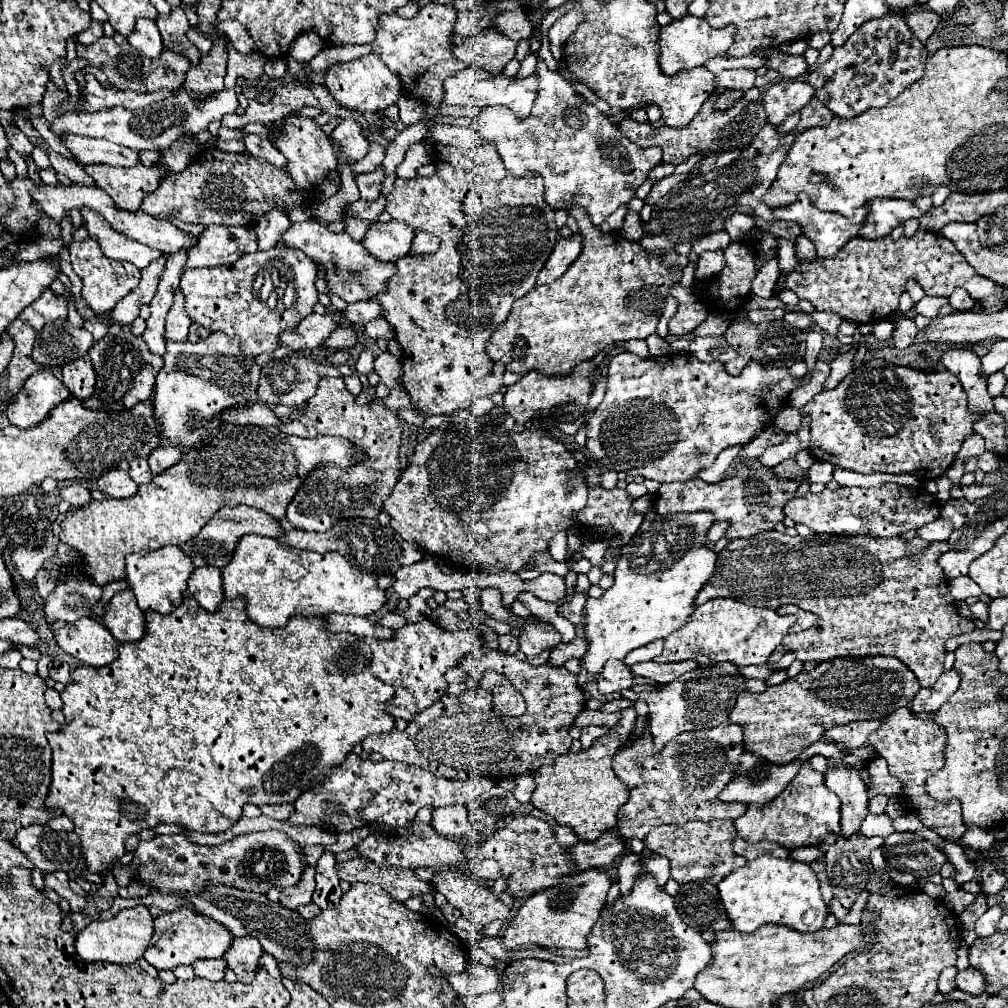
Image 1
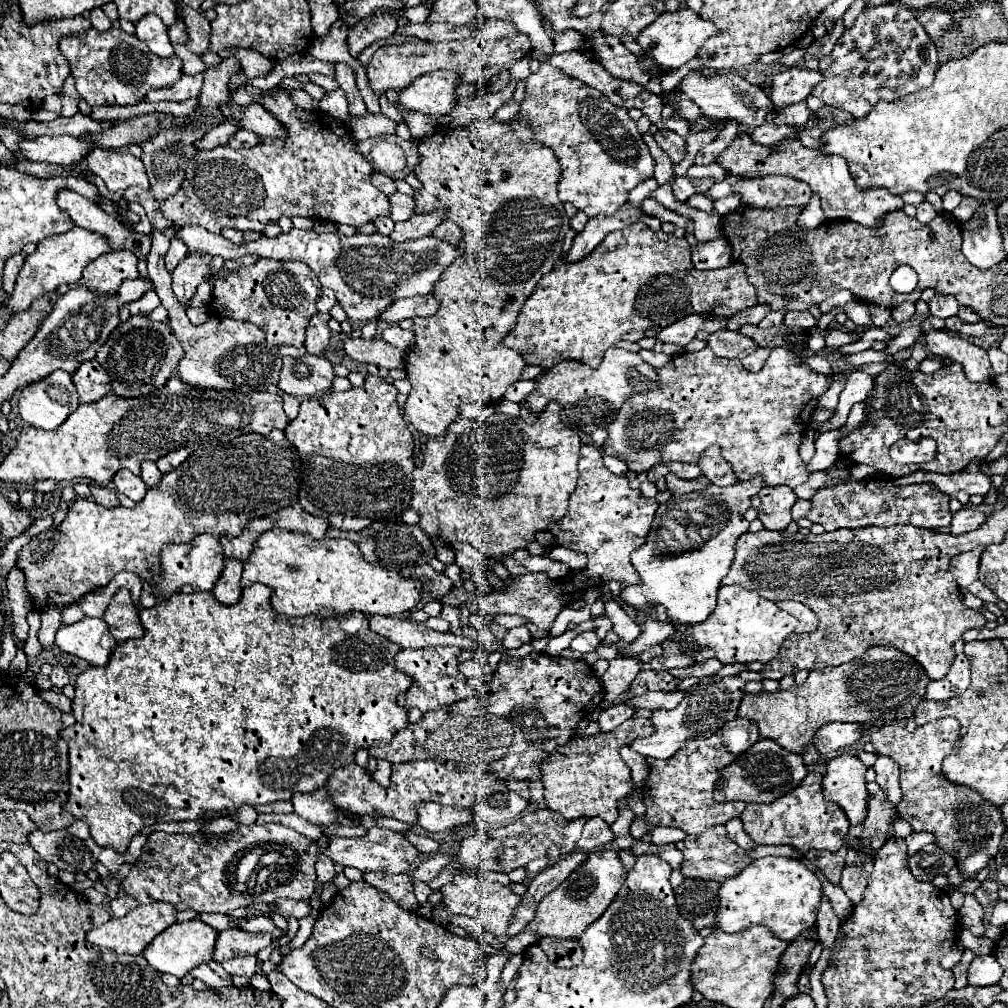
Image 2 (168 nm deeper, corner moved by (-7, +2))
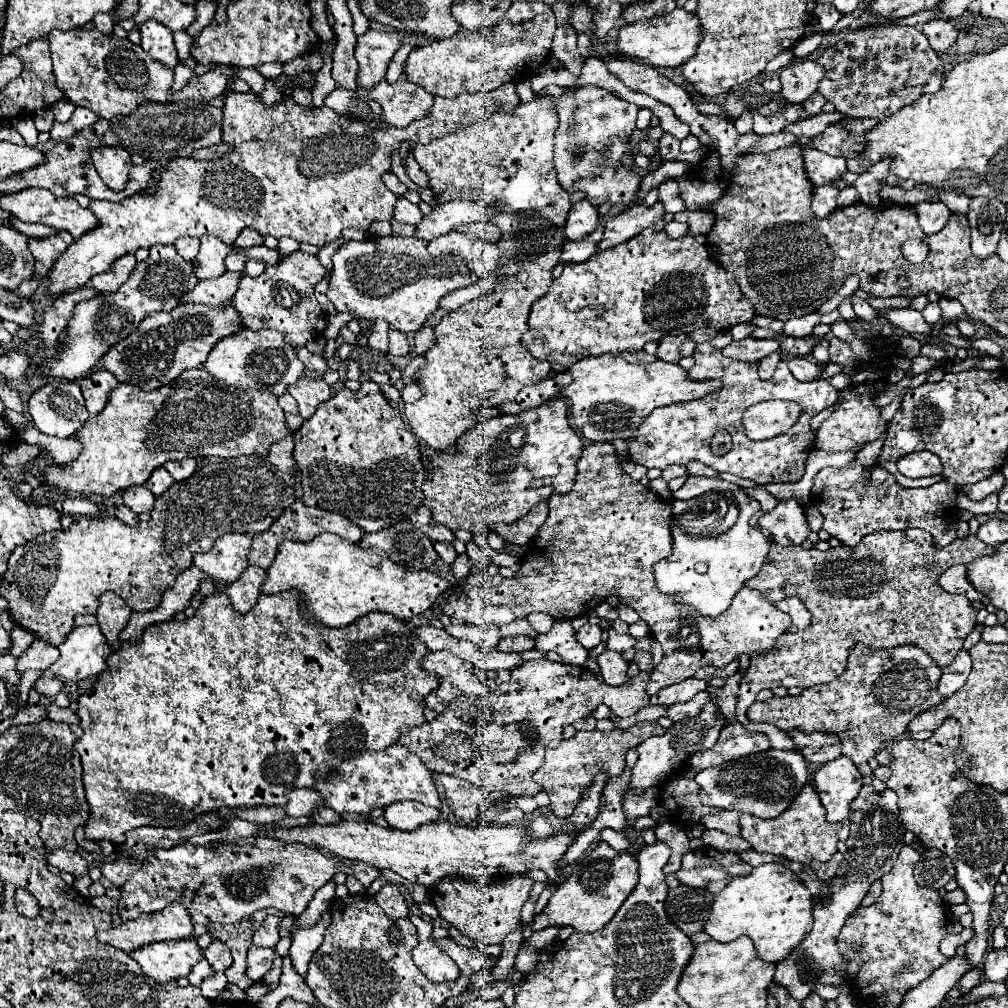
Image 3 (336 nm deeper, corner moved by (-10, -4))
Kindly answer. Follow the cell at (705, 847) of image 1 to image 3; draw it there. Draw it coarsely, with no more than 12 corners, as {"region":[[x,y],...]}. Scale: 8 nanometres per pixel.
{"region":[[699,847],[683,857],[683,885],[719,893],[753,867],[737,853]]}

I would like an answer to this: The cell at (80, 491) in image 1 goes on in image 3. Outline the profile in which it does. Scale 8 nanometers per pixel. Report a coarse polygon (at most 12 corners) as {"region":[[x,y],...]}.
{"region":[[125,505],[115,509],[115,517],[127,525],[139,523],[139,515]]}

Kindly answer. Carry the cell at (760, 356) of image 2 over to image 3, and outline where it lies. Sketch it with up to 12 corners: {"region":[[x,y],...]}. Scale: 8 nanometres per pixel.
{"region":[[779,351],[763,357],[759,377],[771,379],[781,361]]}

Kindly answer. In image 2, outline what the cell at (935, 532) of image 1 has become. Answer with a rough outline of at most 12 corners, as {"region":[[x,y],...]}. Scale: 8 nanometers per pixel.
{"region":[[962,507],[952,515],[950,533],[962,535],[986,521],[986,513]]}

